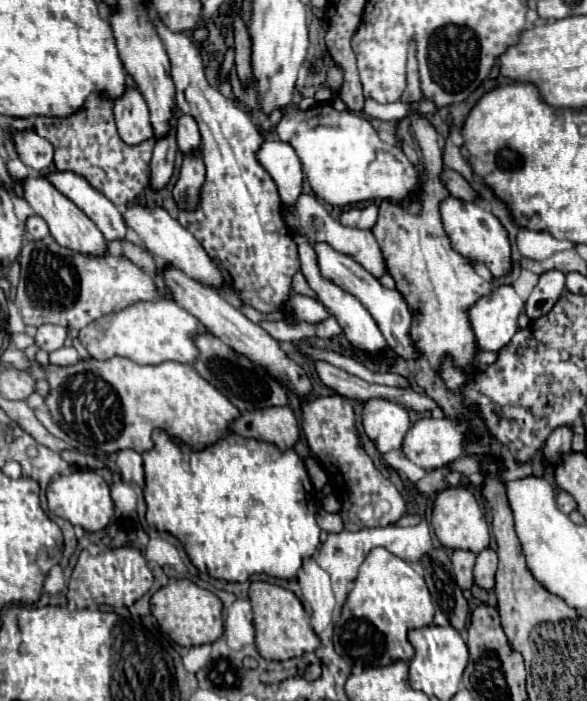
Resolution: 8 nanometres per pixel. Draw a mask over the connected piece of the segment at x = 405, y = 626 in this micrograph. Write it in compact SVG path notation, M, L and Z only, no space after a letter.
M383 548L367 554L359 566L359 582L355 578L353 590L341 610L341 620L335 624L335 650L357 666L387 666L397 660L409 662L413 646L407 640L407 630L433 624L433 602L423 576L411 564L393 556Z

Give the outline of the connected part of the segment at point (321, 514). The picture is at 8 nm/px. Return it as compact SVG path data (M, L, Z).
M325 510L317 512L317 522L319 522L319 528L325 530L325 532L341 532L341 528L343 528L341 516L339 514L329 514Z

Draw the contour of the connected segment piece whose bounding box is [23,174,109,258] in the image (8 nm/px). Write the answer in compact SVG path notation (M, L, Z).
M39 174L35 178L27 178L23 182L23 194L25 194L25 200L29 202L29 206L35 210L35 214L41 216L49 224L51 236L59 242L59 246L79 252L83 256L93 256L93 258L101 258L109 252L109 242L95 228L95 224L67 196L59 194L59 190L55 190L43 174Z

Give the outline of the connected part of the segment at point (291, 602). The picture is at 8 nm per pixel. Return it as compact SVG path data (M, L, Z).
M259 580L251 582L249 600L253 606L255 646L265 660L289 660L319 648L321 642L309 624L309 614L305 612L301 600L291 590Z

